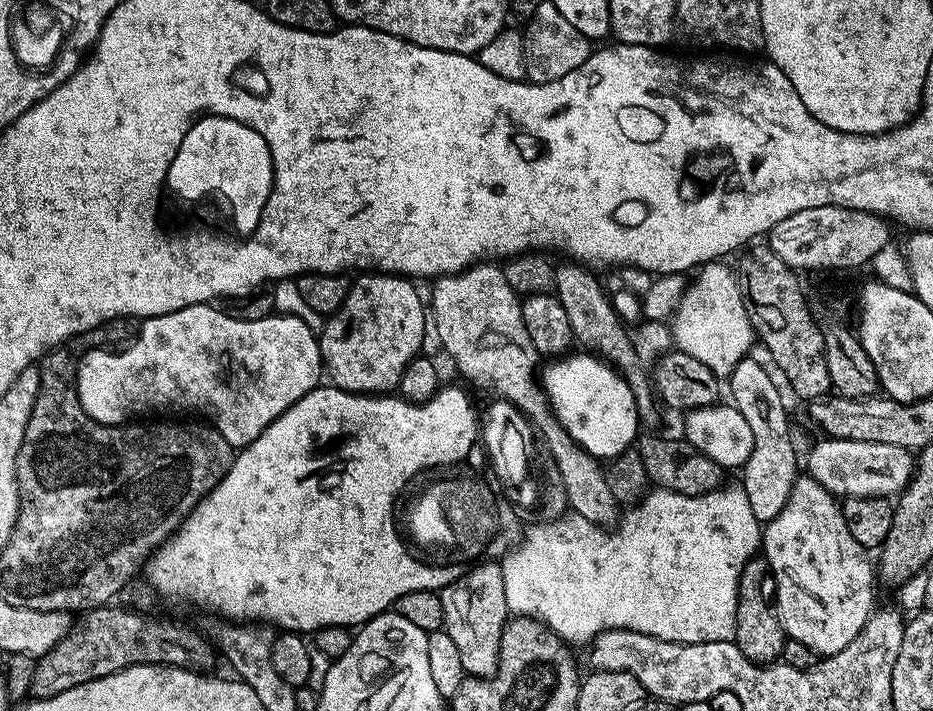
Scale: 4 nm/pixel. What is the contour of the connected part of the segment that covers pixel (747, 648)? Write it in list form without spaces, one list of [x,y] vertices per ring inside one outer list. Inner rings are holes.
[[[757,554],[746,562],[738,582],[738,602],[736,603],[736,639],[735,643],[746,658],[756,664],[771,664],[781,659],[784,628],[780,625],[780,616],[776,612],[776,580],[772,577],[772,568],[763,555]]]

